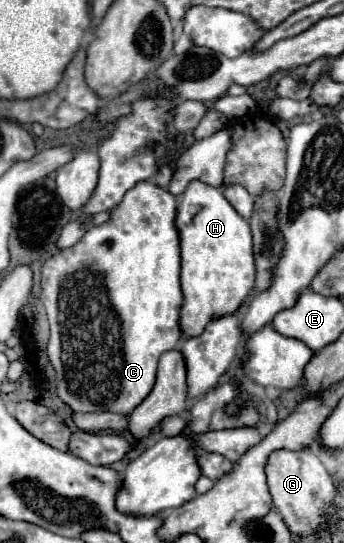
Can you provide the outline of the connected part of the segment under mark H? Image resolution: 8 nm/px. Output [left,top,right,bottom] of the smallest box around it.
[176,181,256,337]

